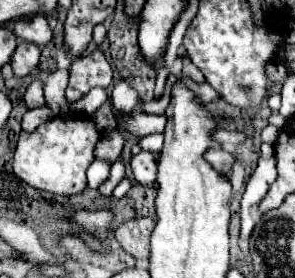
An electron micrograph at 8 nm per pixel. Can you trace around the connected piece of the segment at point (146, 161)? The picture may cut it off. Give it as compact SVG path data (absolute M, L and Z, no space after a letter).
M140 152L140 154L130 158L130 170L132 170L136 182L142 184L142 186L154 184L154 180L156 180L156 166L158 164L154 160L154 154L150 154L150 152Z

